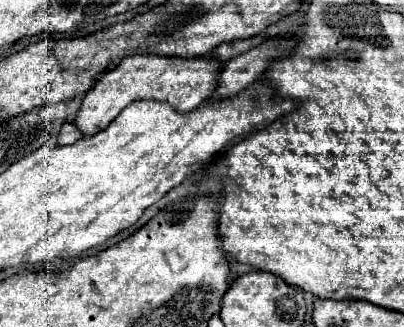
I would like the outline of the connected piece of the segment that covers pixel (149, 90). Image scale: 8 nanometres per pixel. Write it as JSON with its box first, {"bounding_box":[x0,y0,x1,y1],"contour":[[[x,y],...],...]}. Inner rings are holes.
{"bounding_box":[75,55,221,135],"contour":[[[133,55],[123,59],[113,71],[101,75],[95,85],[85,93],[81,109],[75,119],[75,127],[83,135],[95,135],[103,131],[129,103],[133,101],[161,101],[169,103],[179,113],[189,113],[199,107],[215,91],[221,65],[209,57],[181,59],[163,55]]]}

